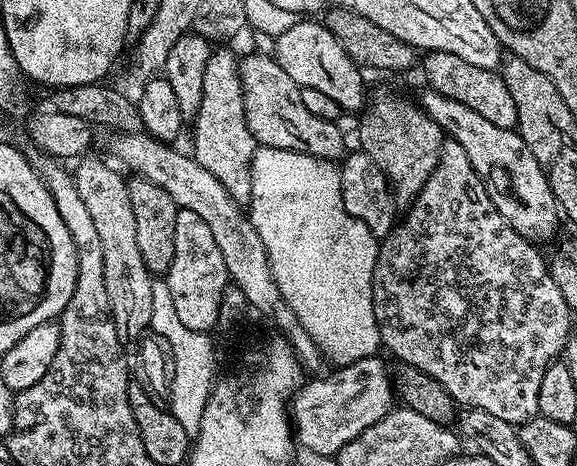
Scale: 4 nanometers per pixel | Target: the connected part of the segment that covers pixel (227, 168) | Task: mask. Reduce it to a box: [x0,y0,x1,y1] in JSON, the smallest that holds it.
[191,46,259,198]

